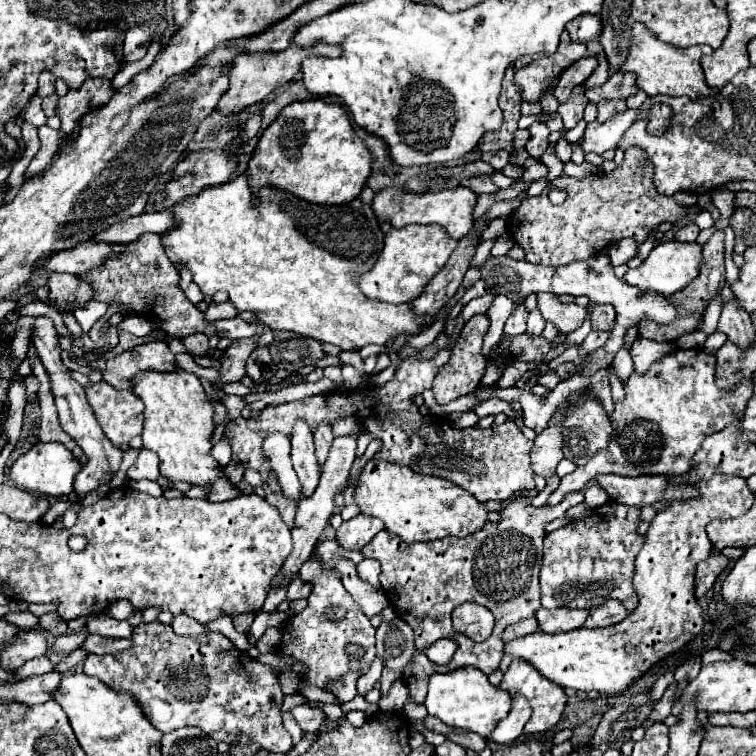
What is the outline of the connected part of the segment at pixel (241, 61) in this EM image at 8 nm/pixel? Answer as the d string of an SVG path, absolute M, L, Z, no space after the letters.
M314 42L312 46L298 46L292 44L288 50L282 52L248 52L248 54L240 54L234 64L230 66L230 88L228 92L220 98L218 102L218 110L222 110L224 114L230 112L240 112L250 104L262 102L270 92L274 92L276 88L296 80L296 76L300 74L300 66L302 60L306 56L328 56L328 58L336 58L342 54L340 46L330 46L326 42Z

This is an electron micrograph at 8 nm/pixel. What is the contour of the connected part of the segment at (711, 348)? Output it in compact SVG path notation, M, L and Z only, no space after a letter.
M714 332L714 334L710 334L710 336L706 338L706 342L704 342L704 352L708 352L708 354L716 354L716 350L718 350L724 342L726 342L726 334L722 334L722 332Z

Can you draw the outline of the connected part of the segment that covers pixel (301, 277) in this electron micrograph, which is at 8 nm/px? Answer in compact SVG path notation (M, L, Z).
M246 174L226 182L226 184L220 184L220 186L210 186L206 190L202 190L202 194L196 194L194 198L188 198L186 202L180 202L178 206L174 206L174 216L180 220L178 228L166 232L166 236L162 236L162 244L166 248L166 254L170 260L174 262L182 262L192 274L194 274L194 282L200 286L200 290L204 294L216 294L220 290L228 292L230 294L230 302L238 308L238 310L250 310L258 316L258 320L274 330L290 330L290 332L296 332L296 334L302 334L302 336L308 336L308 338L314 338L318 342L330 342L342 350L360 350L368 344L378 344L378 346L386 346L388 342L392 342L394 338L402 336L402 334L420 334L426 326L430 326L436 318L430 316L430 314L414 314L412 306L410 304L386 304L386 302L380 302L380 300L370 300L366 298L360 288L358 288L358 280L364 272L368 272L374 262L378 260L378 254L382 252L382 246L384 246L384 234L380 230L380 224L378 224L378 218L374 214L374 210L364 204L362 200L352 200L350 204L344 204L344 206L314 206L314 204L308 204L300 198L296 198L294 194L286 194L284 190L272 190L270 186L264 186L260 188L260 198L262 202L258 206L252 206L252 188L248 186L248 178Z

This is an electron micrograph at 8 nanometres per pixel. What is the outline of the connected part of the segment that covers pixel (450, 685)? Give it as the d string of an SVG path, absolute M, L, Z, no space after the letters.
M466 666L454 672L446 672L446 674L432 674L424 704L430 716L440 718L448 726L464 728L464 730L480 734L482 738L488 738L490 732L498 726L498 722L506 718L506 714L510 712L512 698L506 690L492 686L488 682L488 676L482 674L478 668Z

